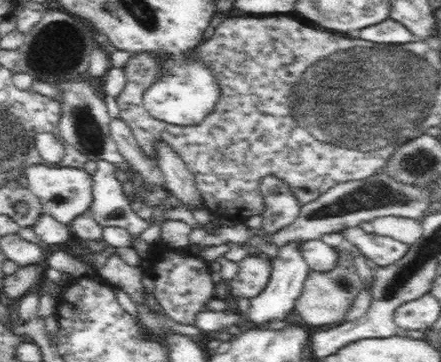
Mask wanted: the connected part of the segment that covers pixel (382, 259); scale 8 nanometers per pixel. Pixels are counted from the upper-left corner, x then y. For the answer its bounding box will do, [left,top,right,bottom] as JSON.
[338,226,408,266]

